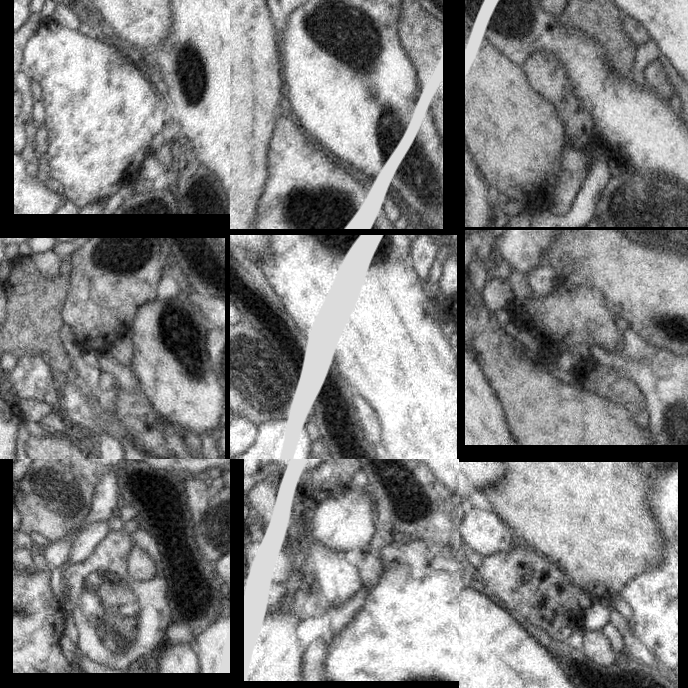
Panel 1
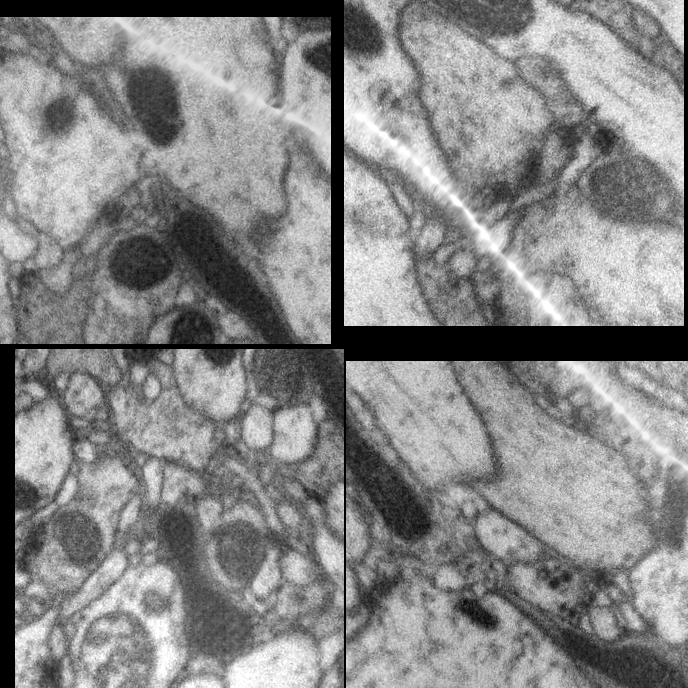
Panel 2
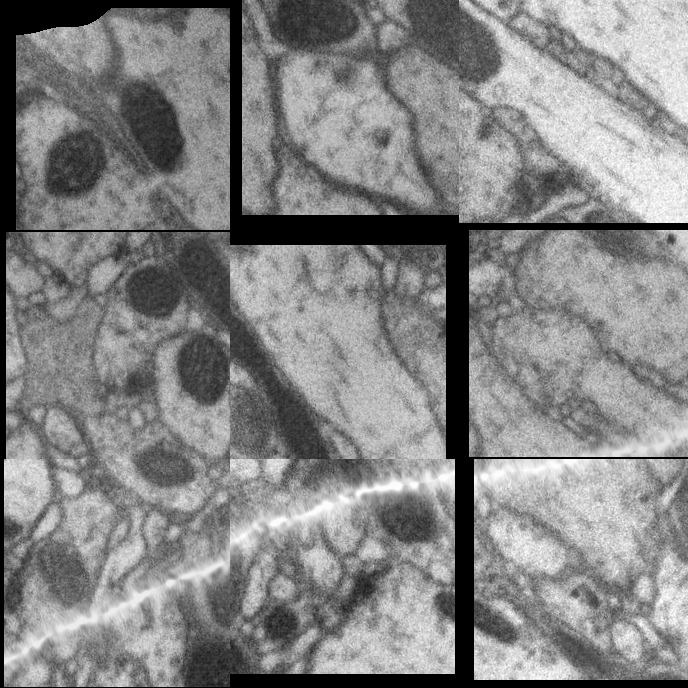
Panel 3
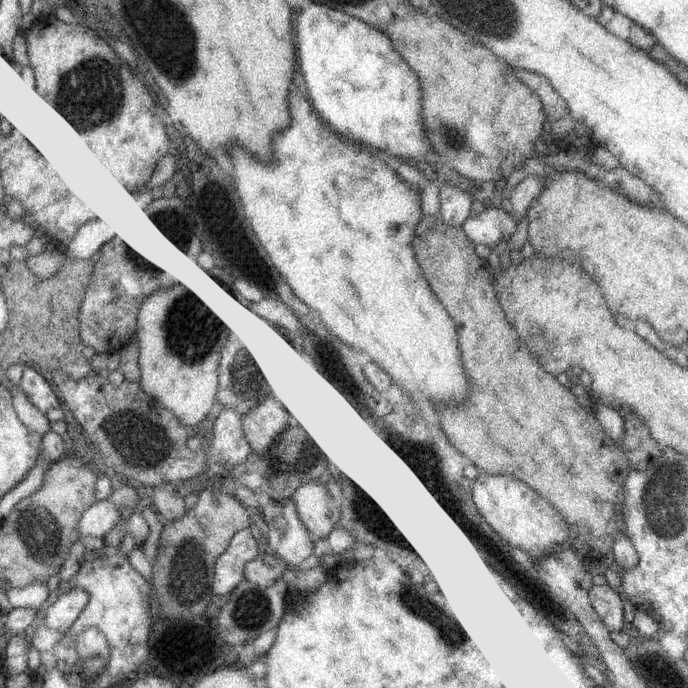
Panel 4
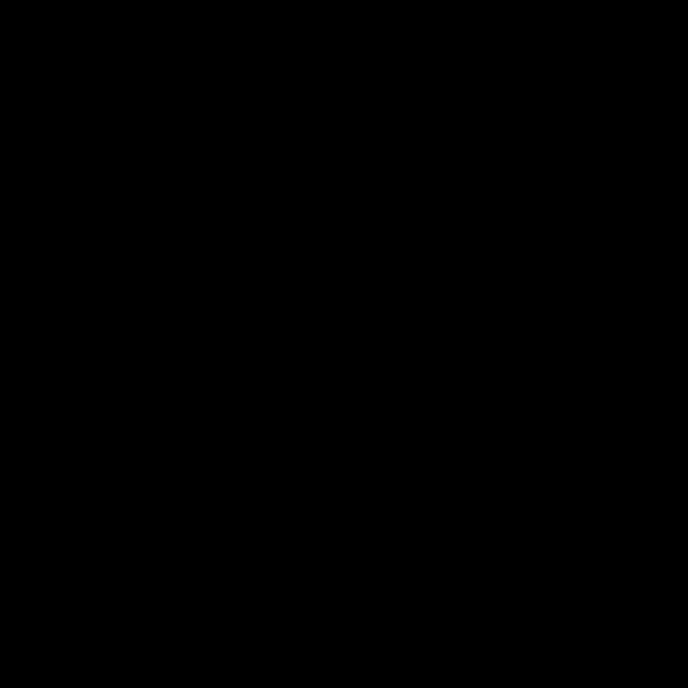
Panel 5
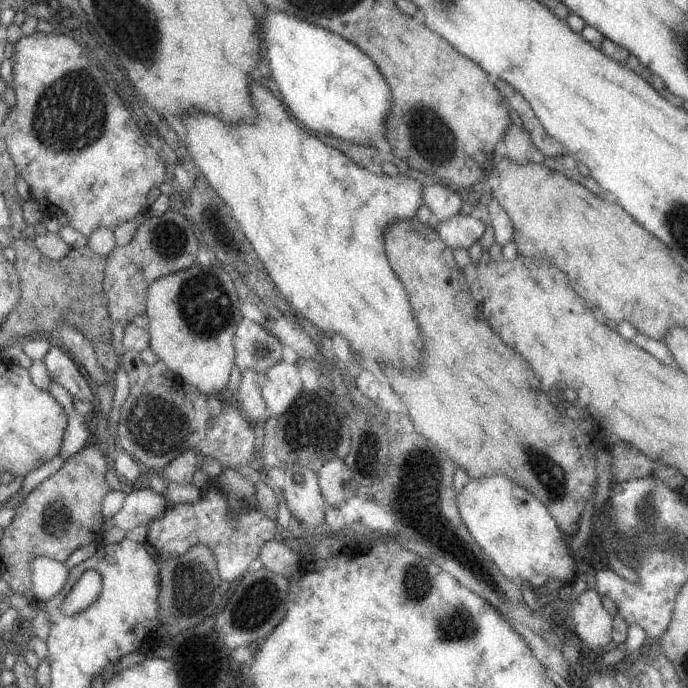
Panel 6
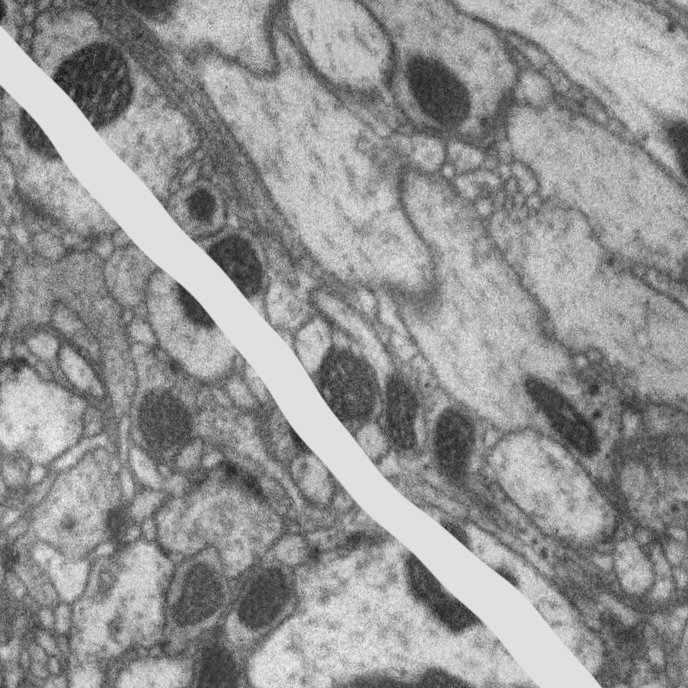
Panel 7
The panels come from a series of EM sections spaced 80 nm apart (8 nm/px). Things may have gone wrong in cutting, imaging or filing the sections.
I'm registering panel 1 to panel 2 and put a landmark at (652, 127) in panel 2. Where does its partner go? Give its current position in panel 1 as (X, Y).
(654, 145)

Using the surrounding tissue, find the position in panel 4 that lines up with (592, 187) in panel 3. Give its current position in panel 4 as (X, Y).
(622, 150)

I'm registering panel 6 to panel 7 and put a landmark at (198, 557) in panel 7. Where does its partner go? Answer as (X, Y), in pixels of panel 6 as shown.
(186, 561)

